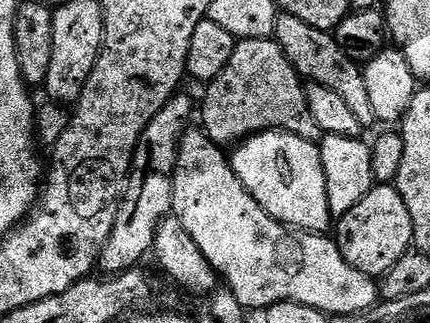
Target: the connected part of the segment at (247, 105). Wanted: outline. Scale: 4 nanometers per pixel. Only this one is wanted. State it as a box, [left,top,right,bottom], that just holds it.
[201,38,323,148]

